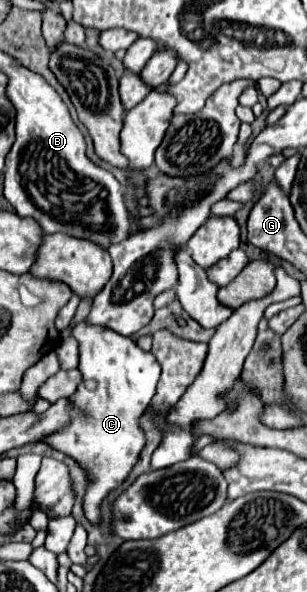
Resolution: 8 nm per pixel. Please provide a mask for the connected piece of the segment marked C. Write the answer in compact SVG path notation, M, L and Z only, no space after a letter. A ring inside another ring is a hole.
M79 321L71 329L71 335L79 341L79 371L83 373L83 381L69 397L75 405L71 425L45 441L57 451L77 459L89 471L91 485L87 487L83 509L87 519L97 523L103 497L125 481L145 445L145 435L139 429L139 417L155 395L161 367L153 353L143 351L131 337L125 337L105 325ZM85 381L95 381L95 389L89 389Z

